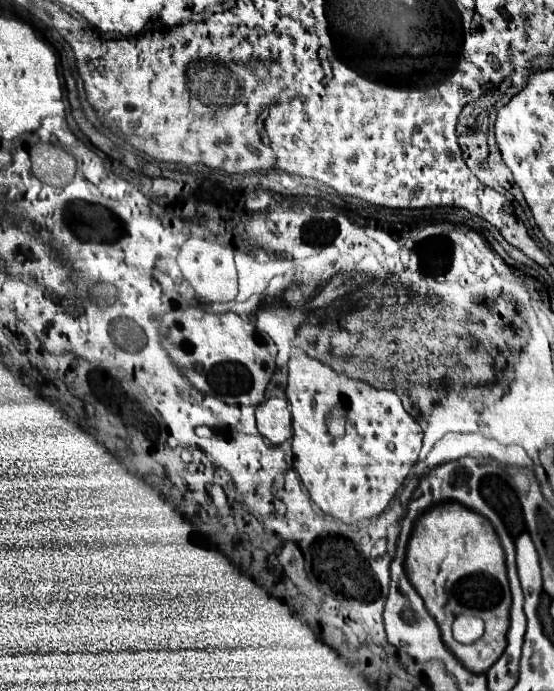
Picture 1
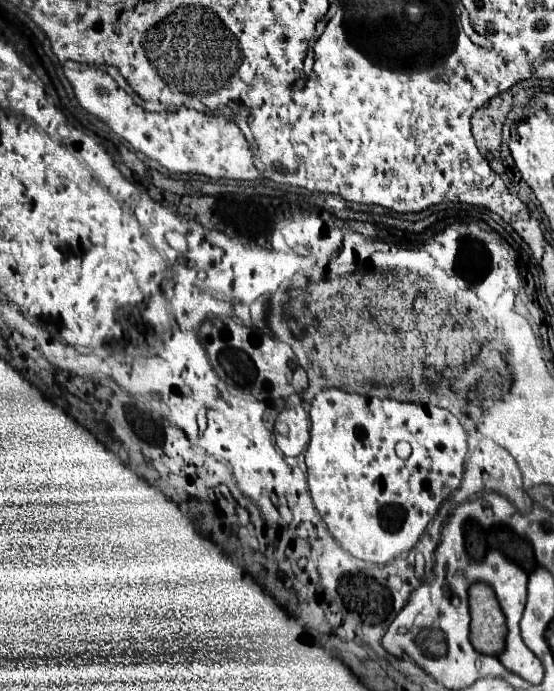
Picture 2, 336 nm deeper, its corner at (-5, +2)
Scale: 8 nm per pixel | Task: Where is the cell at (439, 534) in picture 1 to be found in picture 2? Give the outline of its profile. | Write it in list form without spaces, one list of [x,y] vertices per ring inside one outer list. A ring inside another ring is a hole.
[[[474,584],[470,588],[470,642],[482,654],[498,656],[506,644],[506,618],[500,604],[486,584]]]

